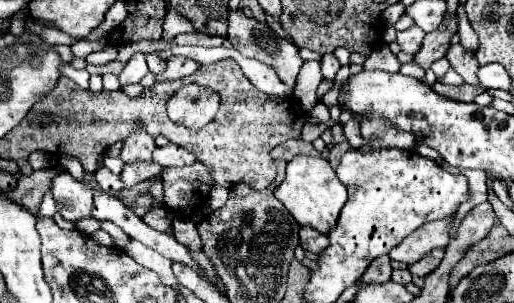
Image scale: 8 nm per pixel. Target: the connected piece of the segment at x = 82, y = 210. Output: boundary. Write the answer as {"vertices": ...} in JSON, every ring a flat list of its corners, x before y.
{"vertices":[[61,172,53,178,51,194,57,202,57,212,71,222,79,222,81,218,91,216,93,208,93,190,75,180,69,172]]}

